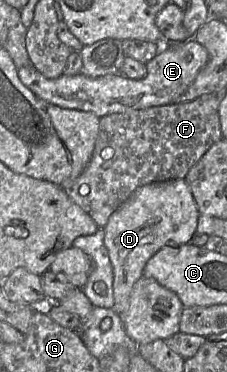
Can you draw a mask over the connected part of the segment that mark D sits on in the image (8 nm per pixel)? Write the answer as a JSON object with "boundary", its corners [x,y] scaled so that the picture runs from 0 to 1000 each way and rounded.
{"boundary":[[[815,481],[670,489],[608,505],[480,583],[458,656],[498,720],[493,833],[537,863],[568,825],[590,763],[630,742],[648,702],[714,664],[828,656],[850,640],[881,570]]]}

